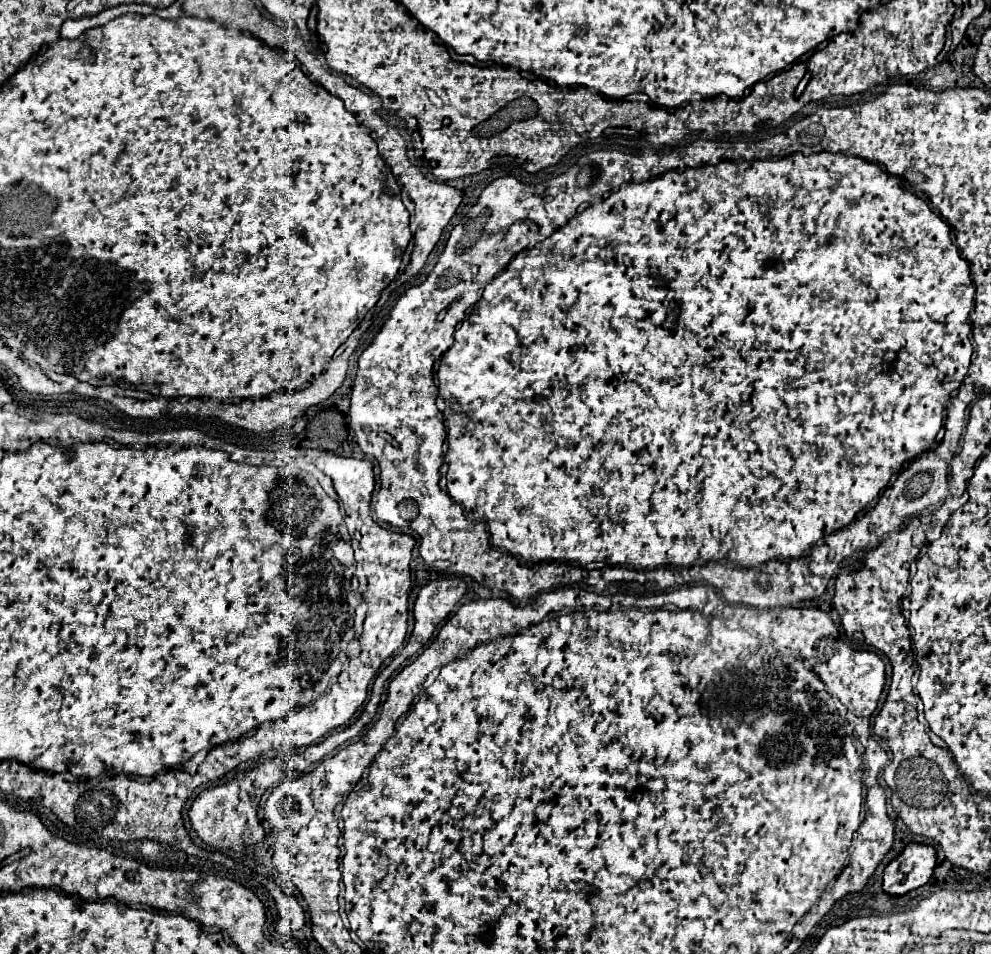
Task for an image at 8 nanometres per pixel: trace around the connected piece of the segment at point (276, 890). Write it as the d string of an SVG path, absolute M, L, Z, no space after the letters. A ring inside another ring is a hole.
M267 882L265 888L267 888L269 894L273 896L275 906L277 906L279 913L280 918L277 923L277 932L289 937L291 932L301 930L305 925L305 912L296 897L283 894L283 890L281 890L275 882Z

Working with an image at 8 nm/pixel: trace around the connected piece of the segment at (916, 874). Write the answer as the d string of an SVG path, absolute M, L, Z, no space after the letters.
M909 844L885 868L883 890L891 896L903 896L929 882L935 870L935 850L923 844Z

